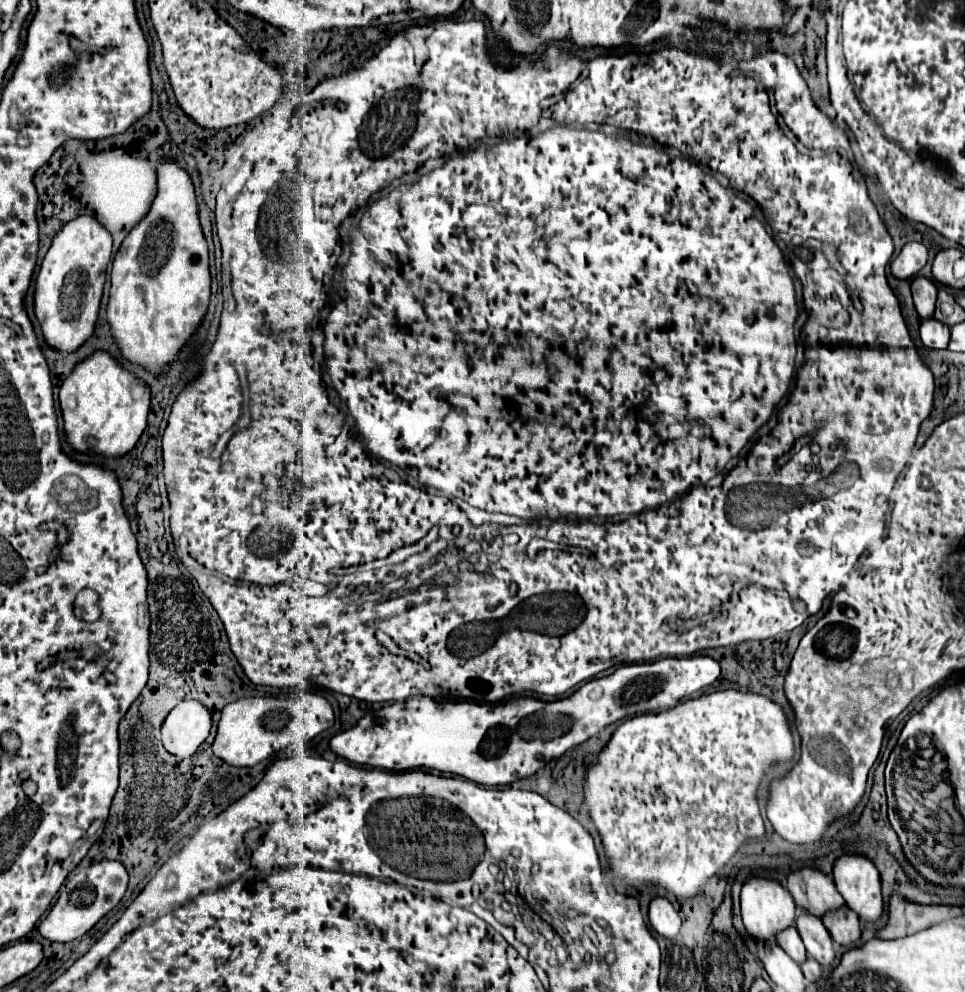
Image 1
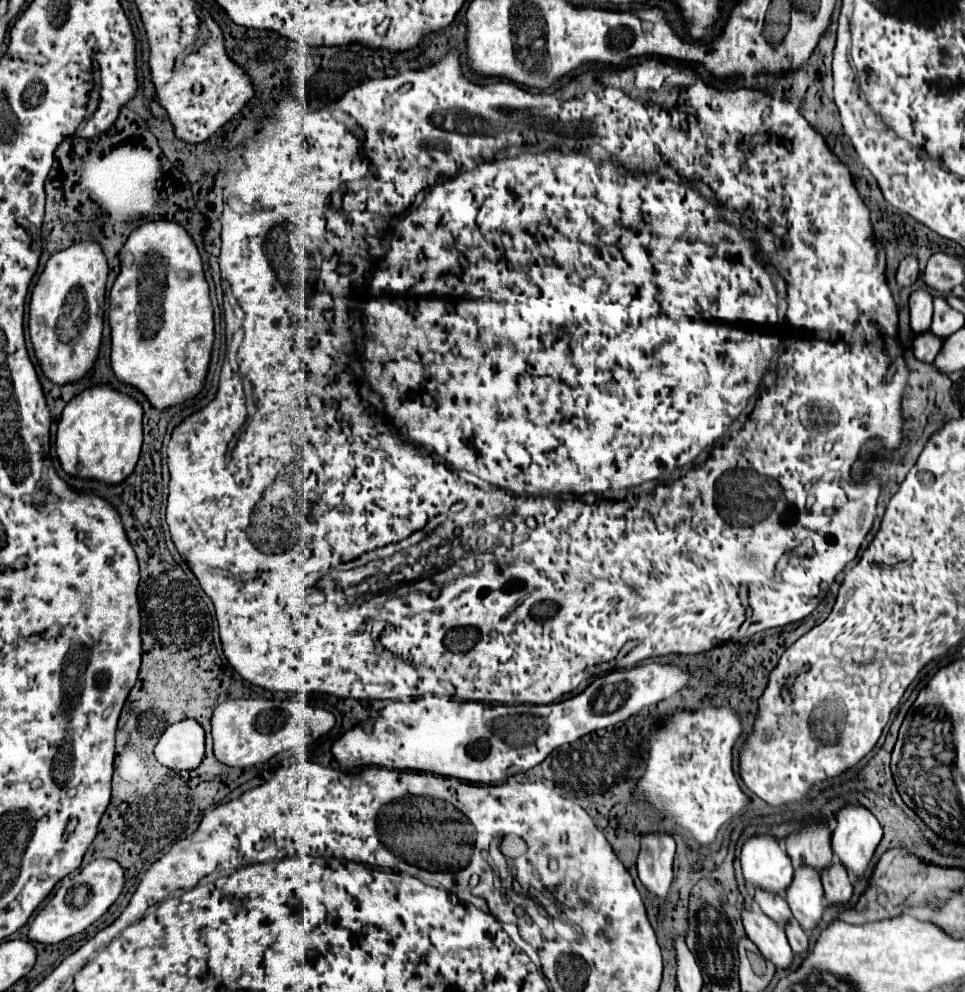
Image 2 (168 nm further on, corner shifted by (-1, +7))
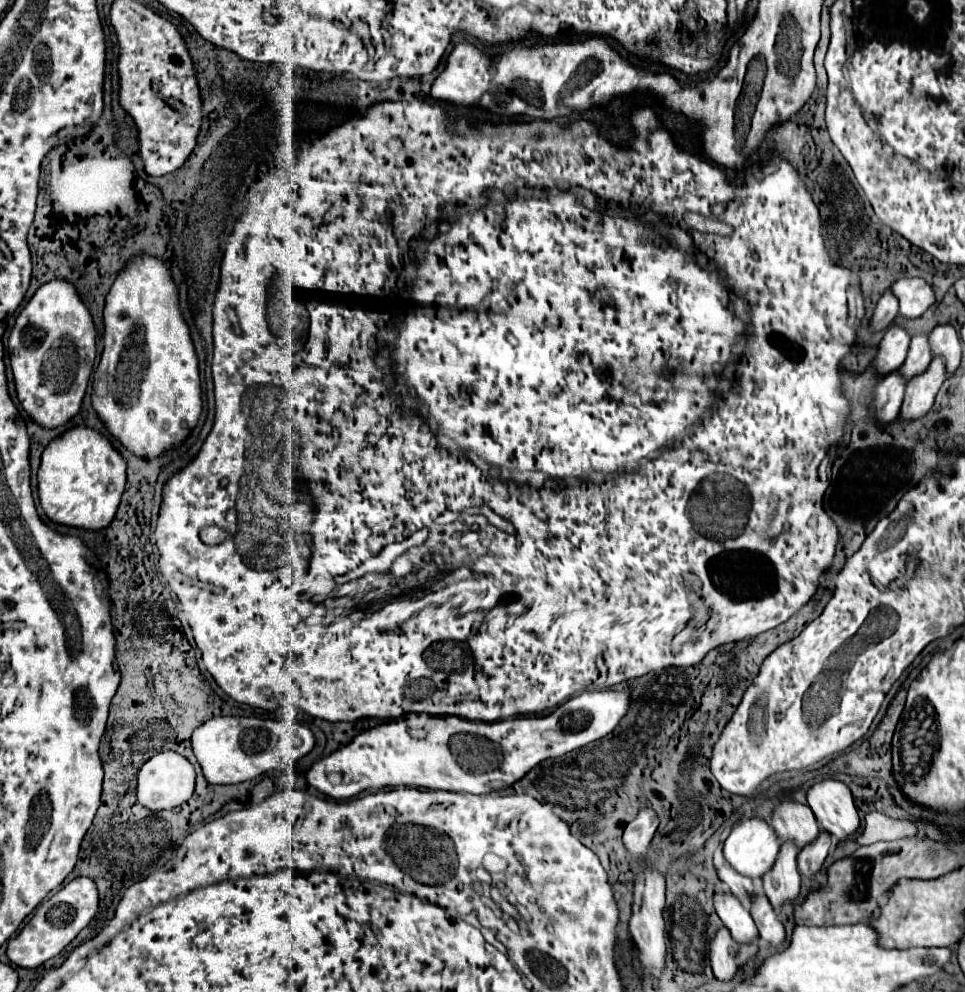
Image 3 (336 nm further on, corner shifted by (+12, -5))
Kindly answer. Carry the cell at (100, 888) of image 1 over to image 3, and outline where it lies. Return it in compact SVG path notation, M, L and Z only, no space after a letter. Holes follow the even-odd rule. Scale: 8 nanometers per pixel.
M77 877L71 883L67 883L63 889L51 893L47 899L43 899L35 909L29 923L7 943L7 957L13 965L25 967L25 969L37 969L51 957L59 955L67 943L71 943L81 929L89 925L89 921L97 913L97 887L95 881L89 877Z

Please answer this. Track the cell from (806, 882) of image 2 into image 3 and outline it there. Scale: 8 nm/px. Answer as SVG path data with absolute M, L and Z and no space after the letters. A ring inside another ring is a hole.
M785 841L779 849L775 865L763 875L763 889L771 905L779 909L785 901L795 903L799 899L801 877L797 871L797 847L791 841Z

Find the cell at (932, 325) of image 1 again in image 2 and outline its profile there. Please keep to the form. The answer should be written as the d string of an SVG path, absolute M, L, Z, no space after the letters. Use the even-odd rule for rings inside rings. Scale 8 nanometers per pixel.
M924 331L920 335L914 337L914 355L916 359L920 361L926 361L926 363L932 363L936 359L936 355L940 353L942 349L942 339L938 335L934 335L932 331Z

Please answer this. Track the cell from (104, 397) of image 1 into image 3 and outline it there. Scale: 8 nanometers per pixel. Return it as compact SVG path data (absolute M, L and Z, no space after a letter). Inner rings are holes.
M75 427L53 439L43 451L37 473L39 501L45 515L53 523L65 527L77 527L85 531L105 529L115 519L125 489L125 469L125 459L101 433L89 427Z

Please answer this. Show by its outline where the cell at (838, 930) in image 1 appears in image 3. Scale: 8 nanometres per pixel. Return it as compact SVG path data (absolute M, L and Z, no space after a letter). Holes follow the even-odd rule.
M821 831L819 837L813 843L803 847L799 851L799 855L797 855L799 857L799 871L801 871L801 875L813 877L821 869L829 847L831 847L831 835L825 833L825 831Z

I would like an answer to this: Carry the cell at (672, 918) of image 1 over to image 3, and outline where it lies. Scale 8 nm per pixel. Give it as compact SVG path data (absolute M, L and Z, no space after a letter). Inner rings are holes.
M643 807L637 815L635 821L631 821L627 827L625 827L625 833L623 833L623 843L627 847L627 851L637 859L637 861L647 861L649 859L649 845L651 845L651 839L655 835L659 827L659 817L657 813L651 809L651 807Z

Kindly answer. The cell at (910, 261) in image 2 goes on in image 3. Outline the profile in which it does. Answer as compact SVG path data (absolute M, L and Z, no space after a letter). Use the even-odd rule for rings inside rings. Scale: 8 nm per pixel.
M887 291L887 293L879 299L879 303L877 303L875 311L873 311L873 317L871 317L871 321L869 321L869 331L871 331L871 333L881 333L881 331L885 331L885 329L891 325L891 321L897 317L897 309L899 309L899 305L897 305L895 295L891 295L891 291Z

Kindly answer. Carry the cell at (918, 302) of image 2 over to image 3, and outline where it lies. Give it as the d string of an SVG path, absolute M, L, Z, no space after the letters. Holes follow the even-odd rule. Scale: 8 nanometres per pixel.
M889 327L885 337L877 345L877 355L871 361L871 367L875 367L875 375L885 377L891 371L897 371L907 355L909 347L909 335L901 327Z

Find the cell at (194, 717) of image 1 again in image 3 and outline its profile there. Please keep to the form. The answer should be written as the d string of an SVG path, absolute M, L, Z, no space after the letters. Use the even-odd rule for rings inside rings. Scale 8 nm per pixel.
M161 751L153 755L139 771L137 783L137 801L149 809L153 815L161 815L163 811L175 809L189 801L195 787L195 769L193 765L175 751Z

